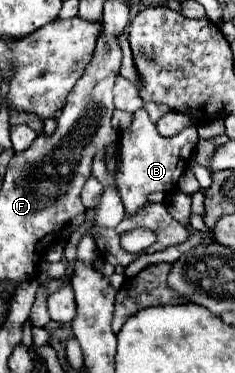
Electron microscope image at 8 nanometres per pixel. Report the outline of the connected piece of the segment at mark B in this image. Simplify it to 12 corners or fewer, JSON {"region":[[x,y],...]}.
{"region":[[136,110],[120,132],[116,180],[126,214],[172,192],[190,164],[196,126],[164,138]]}

